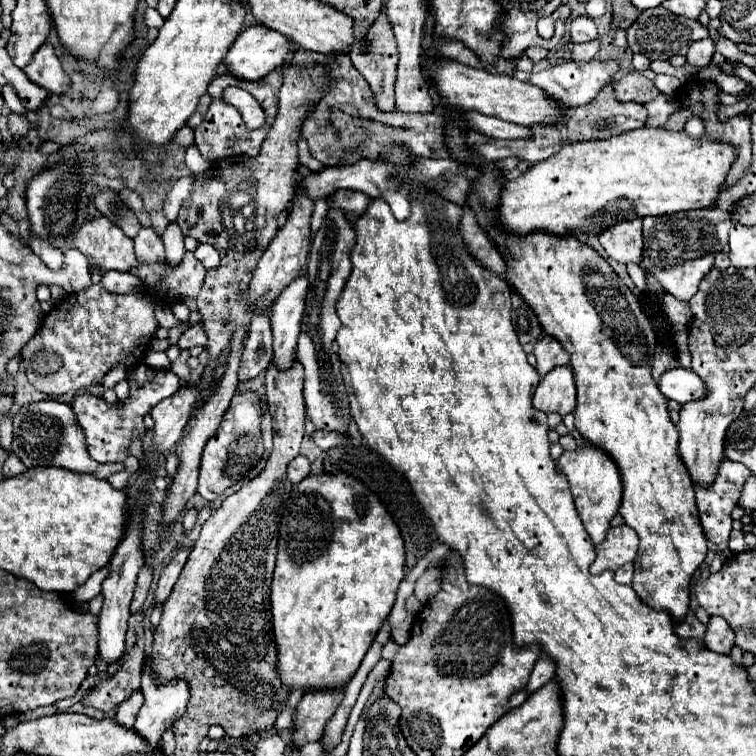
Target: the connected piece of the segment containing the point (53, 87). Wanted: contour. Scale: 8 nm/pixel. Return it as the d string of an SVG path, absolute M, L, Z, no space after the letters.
M45 42L31 58L29 62L29 78L31 82L39 84L41 88L53 92L53 94L65 94L71 86L69 76L63 72L63 66L59 58L55 56L55 50L49 42Z

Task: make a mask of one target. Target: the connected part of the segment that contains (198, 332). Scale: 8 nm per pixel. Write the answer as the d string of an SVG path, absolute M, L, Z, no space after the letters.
M195 324L189 326L189 330L179 338L179 348L191 348L191 346L205 346L207 334L203 334L203 326Z

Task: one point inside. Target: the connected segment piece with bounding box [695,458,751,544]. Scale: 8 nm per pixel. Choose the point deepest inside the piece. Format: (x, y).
(714, 504)

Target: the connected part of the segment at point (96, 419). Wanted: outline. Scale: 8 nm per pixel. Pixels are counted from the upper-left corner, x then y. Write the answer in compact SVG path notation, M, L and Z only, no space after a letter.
M145 364L135 366L135 370L129 370L129 396L119 404L107 404L105 398L95 396L91 392L81 392L75 396L71 408L77 416L79 426L85 432L85 444L87 452L95 462L107 464L107 462L125 462L129 456L129 446L135 438L143 438L143 418L151 412L151 406L157 402L169 398L175 394L175 390L181 388L179 376L171 370L155 370Z

